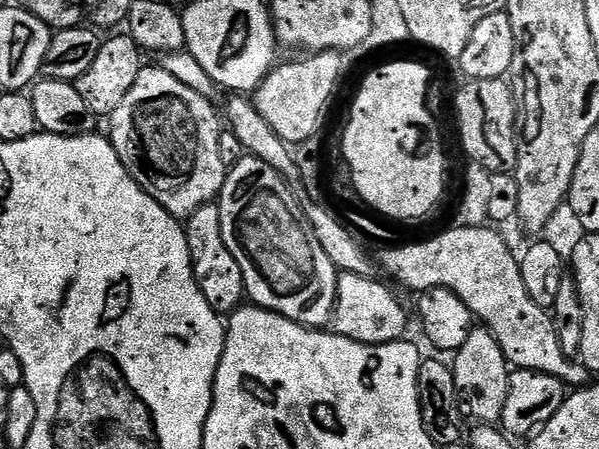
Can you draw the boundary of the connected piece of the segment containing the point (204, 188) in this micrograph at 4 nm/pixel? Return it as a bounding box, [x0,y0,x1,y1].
[107,65,227,221]

